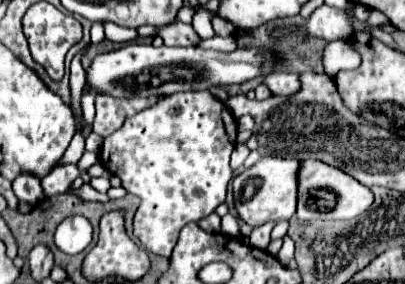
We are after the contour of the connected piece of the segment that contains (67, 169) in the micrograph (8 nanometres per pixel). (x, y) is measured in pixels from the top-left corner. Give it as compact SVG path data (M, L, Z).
M60 165L60 167L54 167L44 179L42 179L42 189L44 189L44 195L60 195L64 193L66 189L70 189L70 181L76 179L76 177L82 177L84 183L89 183L88 171L80 169L78 165Z

